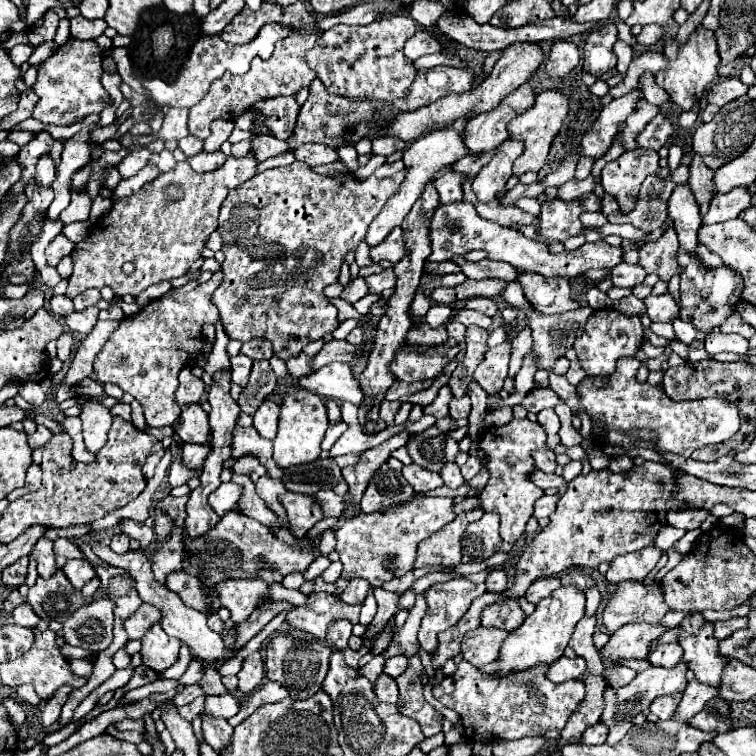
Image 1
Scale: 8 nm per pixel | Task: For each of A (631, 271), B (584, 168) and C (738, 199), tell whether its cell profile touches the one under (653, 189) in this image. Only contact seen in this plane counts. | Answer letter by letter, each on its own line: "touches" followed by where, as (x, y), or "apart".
A: apart
B: apart
C: apart

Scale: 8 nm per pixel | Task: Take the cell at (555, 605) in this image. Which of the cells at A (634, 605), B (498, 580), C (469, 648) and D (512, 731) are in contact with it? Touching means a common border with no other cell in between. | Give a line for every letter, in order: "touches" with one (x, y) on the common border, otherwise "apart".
A: apart
B: apart
C: touches (502, 644)
D: touches (521, 669)

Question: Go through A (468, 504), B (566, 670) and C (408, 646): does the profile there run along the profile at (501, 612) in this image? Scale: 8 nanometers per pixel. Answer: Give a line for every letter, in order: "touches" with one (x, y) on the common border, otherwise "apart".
A: apart
B: apart
C: apart

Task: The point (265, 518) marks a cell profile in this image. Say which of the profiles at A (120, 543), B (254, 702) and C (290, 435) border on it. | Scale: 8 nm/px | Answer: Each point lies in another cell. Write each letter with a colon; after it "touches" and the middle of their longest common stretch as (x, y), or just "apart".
A: apart
B: apart
C: apart

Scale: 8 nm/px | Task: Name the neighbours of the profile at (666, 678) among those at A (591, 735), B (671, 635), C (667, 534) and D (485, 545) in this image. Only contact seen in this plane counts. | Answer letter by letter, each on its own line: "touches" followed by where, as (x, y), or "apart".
A: touches (606, 729)
B: apart
C: apart
D: apart

